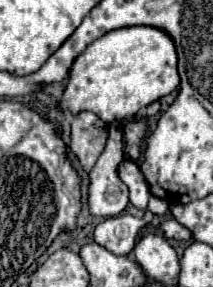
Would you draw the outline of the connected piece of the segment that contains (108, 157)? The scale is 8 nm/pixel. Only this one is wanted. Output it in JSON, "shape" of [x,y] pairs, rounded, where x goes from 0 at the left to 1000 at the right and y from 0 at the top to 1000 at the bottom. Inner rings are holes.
{"shape":[[[526,429],[498,519],[423,596],[413,728],[451,756],[563,749],[601,714],[601,652],[554,617],[554,575],[582,554],[573,519],[573,449],[554,429]]]}

